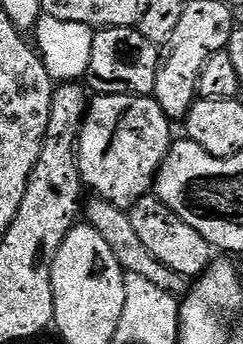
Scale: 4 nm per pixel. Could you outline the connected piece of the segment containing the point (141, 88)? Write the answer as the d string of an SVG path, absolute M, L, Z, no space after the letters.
M137 27L99 29L92 39L92 55L84 81L98 95L115 93L129 97L149 97L156 87L159 46L153 45Z

